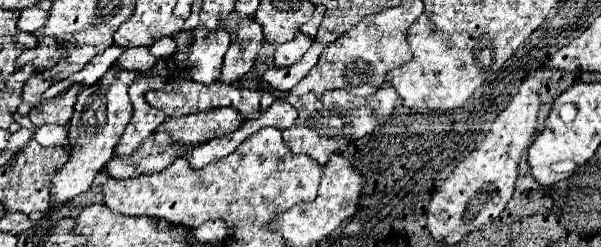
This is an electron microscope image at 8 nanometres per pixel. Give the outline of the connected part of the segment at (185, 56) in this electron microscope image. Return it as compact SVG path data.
M194 28L196 40L188 52L178 52L176 56L176 76L188 78L200 84L212 84L220 76L224 54L230 46L230 34L226 30L220 32L204 32L204 28Z

